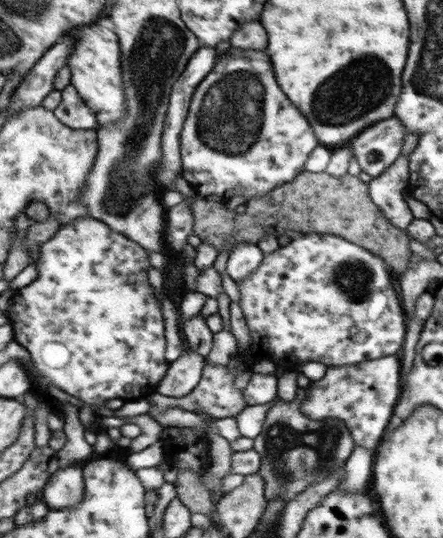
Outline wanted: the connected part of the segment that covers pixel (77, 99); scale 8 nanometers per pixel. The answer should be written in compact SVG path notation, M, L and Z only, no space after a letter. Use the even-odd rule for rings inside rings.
M73 84L62 89L61 103L54 111L57 119L76 131L95 130L99 126L96 115L75 91Z

